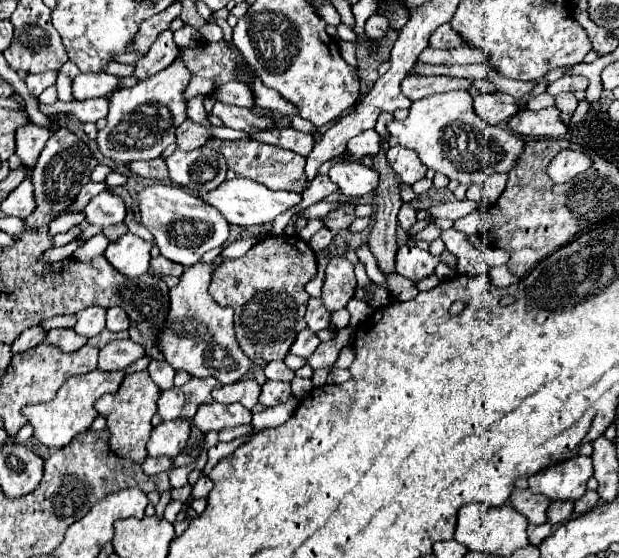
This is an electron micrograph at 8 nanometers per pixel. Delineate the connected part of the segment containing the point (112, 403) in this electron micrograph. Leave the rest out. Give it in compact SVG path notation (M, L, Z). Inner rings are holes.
M143 370L143 372L133 372L127 374L125 380L121 382L121 388L115 394L103 394L97 402L95 402L95 410L99 412L99 416L103 416L107 420L107 430L111 432L109 436L109 448L123 456L123 458L131 458L133 462L141 464L147 458L147 438L151 436L151 418L157 412L157 398L159 398L159 386L155 386L155 382L151 382L151 376Z

